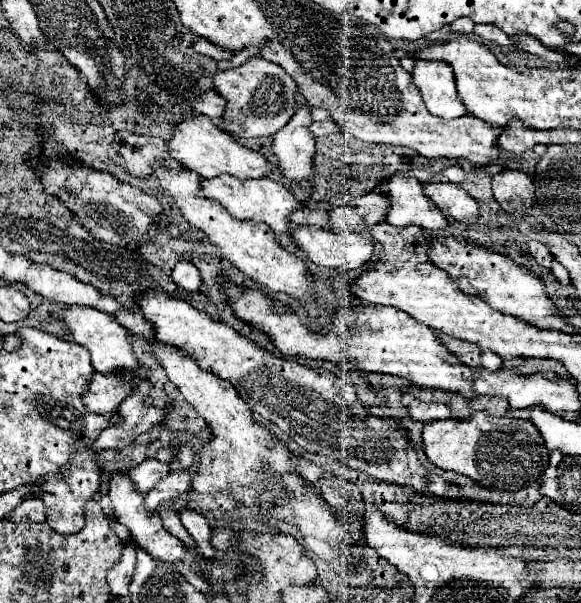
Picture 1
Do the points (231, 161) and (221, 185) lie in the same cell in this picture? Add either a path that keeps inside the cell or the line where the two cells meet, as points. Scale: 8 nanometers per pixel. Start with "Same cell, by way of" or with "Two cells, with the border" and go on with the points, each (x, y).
Two cells, with the border (206, 179), (216, 178), (216, 176), (221, 176), (222, 174), (229, 174), (234, 178), (242, 180), (269, 177)

